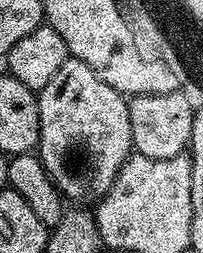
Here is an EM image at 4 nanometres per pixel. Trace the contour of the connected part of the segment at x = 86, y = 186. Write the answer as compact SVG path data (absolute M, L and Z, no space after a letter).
M69 58L62 70L39 92L40 142L38 155L46 174L65 201L92 206L114 186L120 167L133 155L128 100L106 86L86 62Z

